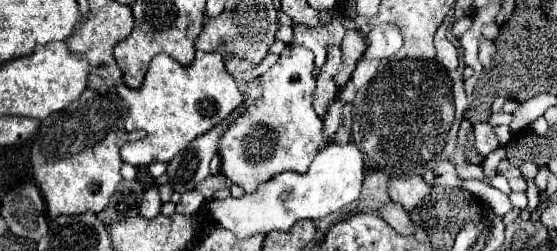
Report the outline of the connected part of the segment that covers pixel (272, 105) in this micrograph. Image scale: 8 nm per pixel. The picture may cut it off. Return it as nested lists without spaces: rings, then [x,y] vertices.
[[[287,45],[279,61],[265,75],[261,75],[259,81],[263,89],[259,101],[255,101],[255,105],[251,105],[241,117],[237,117],[229,125],[229,129],[219,139],[219,149],[217,149],[217,155],[221,157],[219,173],[225,175],[235,185],[243,187],[247,193],[253,193],[263,181],[269,181],[271,177],[285,171],[307,173],[313,157],[323,149],[323,137],[321,137],[323,121],[317,117],[313,109],[313,91],[315,91],[313,53],[299,45]]]

